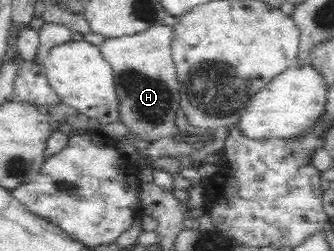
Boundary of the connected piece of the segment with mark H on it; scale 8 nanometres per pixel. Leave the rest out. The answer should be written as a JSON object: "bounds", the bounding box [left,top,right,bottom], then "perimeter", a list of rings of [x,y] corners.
{"bounds":[99,24,180,141],"perimeter":[[[161,24],[131,36],[105,37],[99,45],[115,76],[121,121],[131,134],[141,140],[153,141],[178,135],[174,119],[175,112],[180,108],[180,85],[172,58],[171,41],[173,26]]]}

